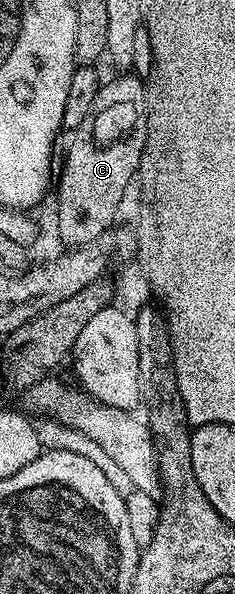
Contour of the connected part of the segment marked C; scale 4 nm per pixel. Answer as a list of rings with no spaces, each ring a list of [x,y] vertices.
[[[130,76],[104,80],[88,115],[70,134],[63,174],[57,177],[59,237],[64,246],[100,240],[106,234],[103,232],[116,224],[111,217],[116,201],[128,196],[127,188],[136,180],[147,138],[147,91],[142,76]]]

